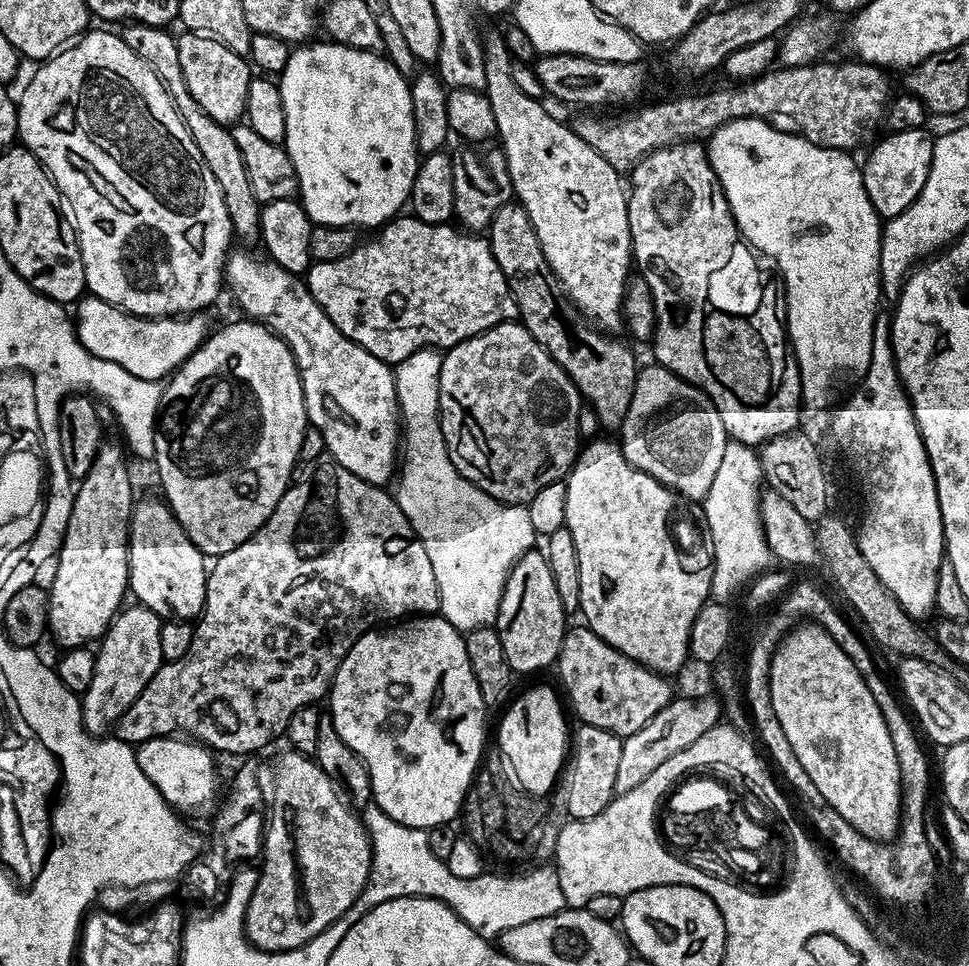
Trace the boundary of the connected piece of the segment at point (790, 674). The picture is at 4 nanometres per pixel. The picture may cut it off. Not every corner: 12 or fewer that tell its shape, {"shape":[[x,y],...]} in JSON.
{"shape":[[842,646],[773,654],[778,723],[825,805],[895,841],[898,754]]}

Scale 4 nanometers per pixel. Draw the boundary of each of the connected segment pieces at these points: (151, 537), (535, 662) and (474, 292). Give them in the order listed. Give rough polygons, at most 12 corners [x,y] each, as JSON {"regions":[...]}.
{"regions":[[[163,499],[132,510],[128,587],[168,622],[204,611],[206,557]],[[522,554],[494,625],[513,673],[559,661],[566,631],[547,556]],[[411,214],[308,293],[383,364],[519,317],[483,235]]]}

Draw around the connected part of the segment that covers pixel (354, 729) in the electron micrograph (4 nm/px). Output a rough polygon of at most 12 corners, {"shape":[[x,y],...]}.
{"shape":[[464,636],[358,638],[327,704],[394,822],[455,821],[486,752]]}

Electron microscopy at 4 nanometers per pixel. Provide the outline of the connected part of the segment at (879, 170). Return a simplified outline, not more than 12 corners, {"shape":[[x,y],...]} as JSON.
{"shape":[[924,128],[888,132],[862,171],[882,218],[922,194],[934,136]]}

